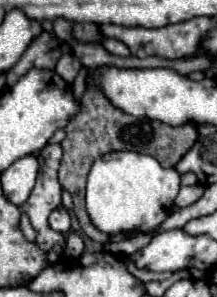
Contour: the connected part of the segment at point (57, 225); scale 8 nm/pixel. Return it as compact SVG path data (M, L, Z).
M58 206L52 214L50 214L50 226L56 232L68 232L70 230L70 214L64 206Z

